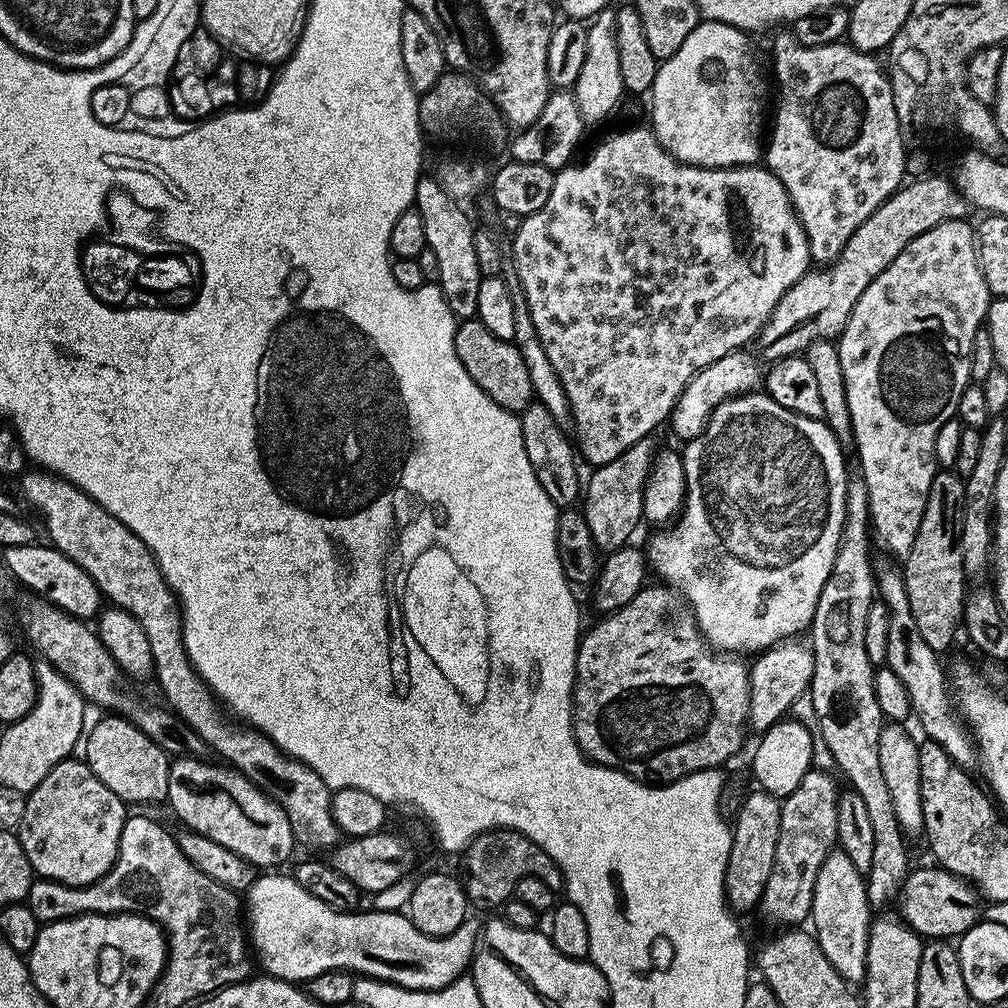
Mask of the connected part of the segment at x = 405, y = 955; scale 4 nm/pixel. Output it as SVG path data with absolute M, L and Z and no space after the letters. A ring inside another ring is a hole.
M275 872L261 875L255 883L251 885L246 893L246 910L250 912L248 917L248 930L250 933L250 942L253 949L258 952L261 964L265 967L265 973L271 975L278 980L286 980L289 983L300 984L306 982L318 974L329 972L330 970L340 970L342 972L351 972L359 974L361 977L372 977L376 980L384 980L386 983L398 984L401 987L409 988L416 991L434 991L436 988L442 988L454 982L460 976L465 975L469 971L473 956L478 951L478 937L482 931L481 925L475 924L472 918L465 920L462 926L458 926L458 930L454 930L454 934L449 936L431 936L430 934L422 934L422 930L418 930L418 926L414 926L414 922L403 911L400 912L363 912L357 910L354 912L339 912L336 908L326 906L318 898L314 898L308 891L303 890L302 886L297 883L295 877L291 875L280 876Z

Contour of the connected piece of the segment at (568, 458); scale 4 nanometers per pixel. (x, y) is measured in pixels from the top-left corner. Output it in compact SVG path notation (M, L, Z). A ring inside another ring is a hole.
M539 402L528 404L526 410L519 413L518 419L522 430L522 446L526 446L526 458L530 458L530 466L534 466L534 474L542 490L550 494L557 509L571 509L582 496L582 476L580 480L580 468L576 465L578 452L573 441L570 436L568 441L564 433L567 431L558 422L554 422L554 414L550 414L550 410L546 410L546 406Z

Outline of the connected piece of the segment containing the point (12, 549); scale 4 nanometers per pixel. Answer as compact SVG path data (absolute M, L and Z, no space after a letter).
M33 542L26 546L10 546L3 549L4 564L12 571L11 579L16 579L22 587L29 588L36 595L34 597L60 608L66 615L85 622L91 621L102 608L102 597L96 589L94 578L90 578L86 570L70 562L70 558L62 555L57 548L44 544Z

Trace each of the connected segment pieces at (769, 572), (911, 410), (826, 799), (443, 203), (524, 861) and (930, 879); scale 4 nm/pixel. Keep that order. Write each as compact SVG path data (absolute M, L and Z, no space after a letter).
M763 391L746 392L742 396L731 396L730 399L724 400L712 411L708 417L708 425L696 435L693 440L687 441L683 445L682 455L684 458L684 470L686 472L687 493L684 497L684 507L679 513L678 519L674 526L664 526L656 530L652 537L648 540L648 548L646 547L646 564L649 569L652 568L661 576L665 585L677 589L681 596L692 606L692 611L696 614L696 623L700 626L700 631L704 633L704 639L712 645L713 648L725 654L745 654L744 652L752 652L751 654L760 654L765 650L774 647L776 644L783 644L785 640L790 640L801 635L800 631L807 629L812 623L812 619L816 614L818 606L818 598L822 594L822 586L826 586L826 578L830 578L830 570L834 566L834 558L838 554L838 546L840 545L840 535L842 534L842 522L844 521L844 499L846 498L846 486L850 475L849 469L844 469L845 449L841 447L839 441L836 440L835 434L831 432L824 420L815 420L814 418L806 418L802 414L794 414L794 410L786 410L786 406L778 406L778 402L774 402L774 398L770 398Z
M967 219L947 220L930 230L926 230L926 234L918 234L918 238L911 240L902 250L902 254L898 254L898 258L894 258L894 262L890 262L890 266L886 266L886 270L882 270L882 274L878 274L878 278L874 278L874 282L870 282L870 286L866 286L866 290L862 290L862 298L858 298L858 302L836 344L845 380L845 396L852 423L854 450L856 450L857 458L860 459L858 472L864 477L866 490L870 494L870 532L875 543L877 540L890 555L897 556L897 558L908 555L910 546L914 546L918 526L922 526L922 514L926 510L926 498L930 494L930 482L934 482L938 471L936 455L934 454L934 438L938 436L938 430L942 430L944 423L956 416L958 398L962 398L962 390L966 390L966 386L972 380L970 354L974 346L974 334L987 321L988 306L994 299L992 292L986 286L986 278L980 269L977 233L974 231L973 225L971 228L968 223Z
M809 770L802 778L798 787L783 797L780 809L782 810L782 830L778 830L778 850L774 850L774 870L770 870L770 878L764 887L760 899L759 911L764 911L764 916L772 924L780 926L800 926L812 914L812 899L814 898L814 882L818 878L818 870L822 870L822 862L826 862L829 852L837 847L838 837L838 804L840 792L836 788L836 780L828 772Z
M424 174L416 187L414 207L426 222L427 248L438 258L441 275L439 286L446 298L446 306L450 306L452 315L460 320L473 319L478 310L478 286L482 277L474 252L476 228L471 218L464 213L465 205L450 195L435 175Z
M507 830L482 832L468 845L462 859L464 859L462 883L473 905L503 905L515 893L518 882L527 876L542 878L542 882L546 882L546 886L554 890L564 888L564 876L560 873L554 858L550 858L550 854L546 854L546 850L538 846L538 842L520 832Z
M939 866L932 868L913 867L904 879L904 886L898 893L900 912L905 924L913 928L922 938L956 938L971 933L974 925L982 919L980 904L982 897L967 880L955 876Z

